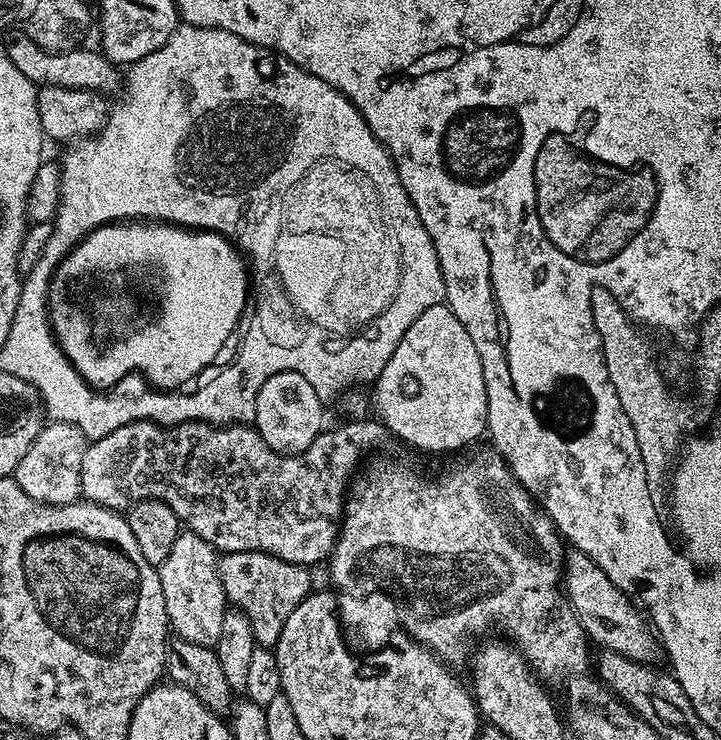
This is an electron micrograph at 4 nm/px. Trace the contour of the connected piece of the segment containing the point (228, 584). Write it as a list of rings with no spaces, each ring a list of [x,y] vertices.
[[[230,552],[218,560],[220,581],[228,595],[229,605],[243,612],[254,630],[254,638],[261,649],[271,649],[286,626],[293,610],[313,591],[312,576],[302,564],[291,564],[265,552]]]

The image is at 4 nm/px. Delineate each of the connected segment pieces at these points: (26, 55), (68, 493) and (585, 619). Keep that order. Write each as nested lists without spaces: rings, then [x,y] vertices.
[[[24,30],[12,32],[8,37],[3,37],[2,43],[6,46],[10,62],[30,78],[30,82],[37,86],[52,85],[54,87],[77,88],[78,90],[96,91],[101,94],[109,94],[116,87],[121,87],[122,72],[115,64],[111,64],[99,50],[77,46],[66,52],[48,52],[30,39]]]
[[[45,423],[44,428],[34,438],[30,450],[26,450],[26,458],[18,462],[14,479],[30,498],[43,504],[75,504],[81,499],[82,486],[82,454],[86,447],[86,437],[78,426],[69,424]]]
[[[569,547],[564,554],[564,570],[562,573],[562,592],[568,601],[568,605],[574,610],[578,622],[584,628],[589,641],[593,645],[601,644],[599,647],[605,652],[617,652],[626,658],[630,658],[639,664],[659,665],[662,660],[662,645],[659,636],[650,627],[645,613],[634,603],[633,597],[628,596],[610,578],[606,578],[606,570],[598,566],[586,554],[582,554],[577,548]]]

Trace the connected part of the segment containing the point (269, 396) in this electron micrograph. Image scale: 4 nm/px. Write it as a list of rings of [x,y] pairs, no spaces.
[[[282,371],[271,375],[258,390],[253,425],[268,446],[283,456],[293,456],[309,448],[325,427],[324,402],[318,398],[314,386],[296,371]]]

